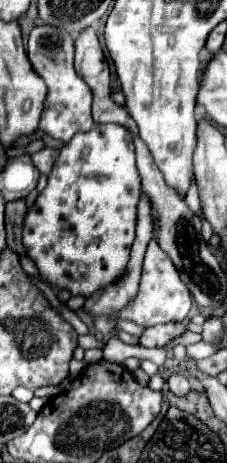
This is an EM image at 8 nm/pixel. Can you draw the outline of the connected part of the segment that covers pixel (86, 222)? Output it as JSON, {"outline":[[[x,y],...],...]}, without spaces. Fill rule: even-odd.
{"outline":[[[96,123],[88,133],[78,133],[64,145],[56,161],[48,187],[38,195],[24,219],[22,241],[28,257],[38,265],[42,275],[60,289],[70,289],[72,295],[90,297],[104,285],[114,283],[124,275],[136,227],[136,205],[140,199],[142,179],[136,169],[132,133],[120,123]]]}

